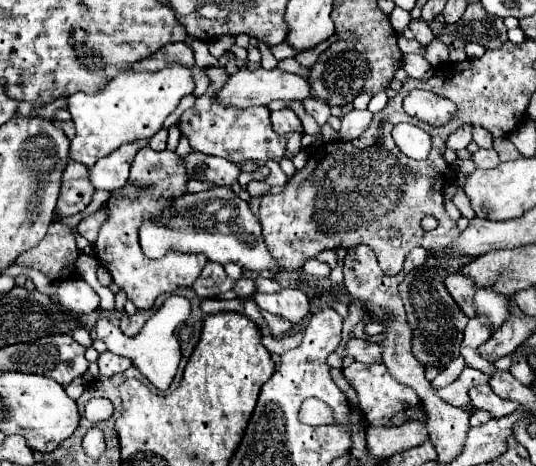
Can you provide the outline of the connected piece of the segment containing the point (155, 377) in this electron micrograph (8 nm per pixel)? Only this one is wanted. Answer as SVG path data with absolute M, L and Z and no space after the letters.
M173 295L167 299L163 305L145 323L143 329L135 337L123 335L117 323L111 321L111 317L97 315L93 335L101 339L111 353L129 357L133 365L161 391L167 391L171 379L175 377L175 371L181 361L181 351L179 351L179 340L175 337L175 329L180 327L185 319L189 317L189 301L182 296Z

